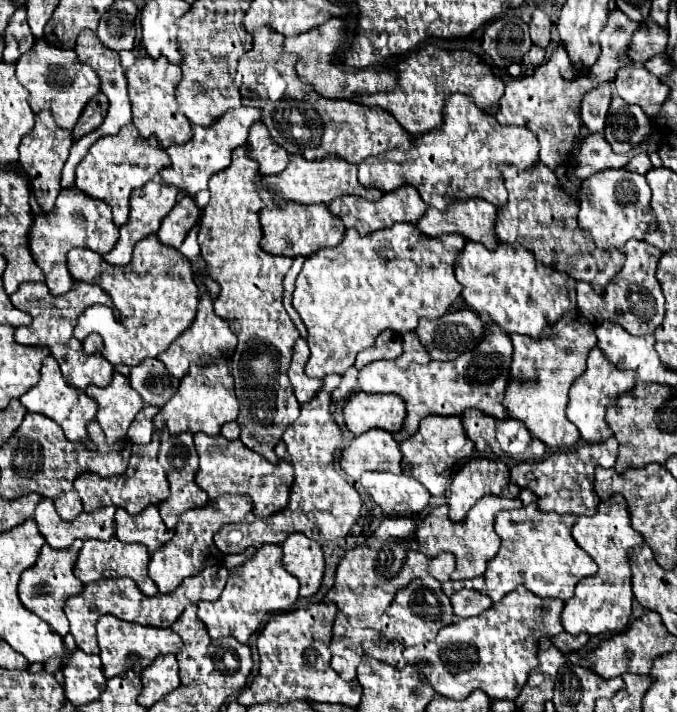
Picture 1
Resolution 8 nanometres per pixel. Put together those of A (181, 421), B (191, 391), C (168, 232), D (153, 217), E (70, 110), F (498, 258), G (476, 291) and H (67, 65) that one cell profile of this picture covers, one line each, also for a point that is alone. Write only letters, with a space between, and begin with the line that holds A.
A B
C
D
E H
F G

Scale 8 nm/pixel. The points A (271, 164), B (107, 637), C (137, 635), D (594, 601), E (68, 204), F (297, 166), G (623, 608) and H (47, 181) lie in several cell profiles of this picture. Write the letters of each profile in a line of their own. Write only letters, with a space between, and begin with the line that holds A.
A
B C
D G
E
F
H

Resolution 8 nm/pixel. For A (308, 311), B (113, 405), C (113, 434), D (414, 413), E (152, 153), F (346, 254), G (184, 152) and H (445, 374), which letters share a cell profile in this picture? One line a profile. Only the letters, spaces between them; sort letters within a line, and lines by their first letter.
A F
B C
D H
E
G

